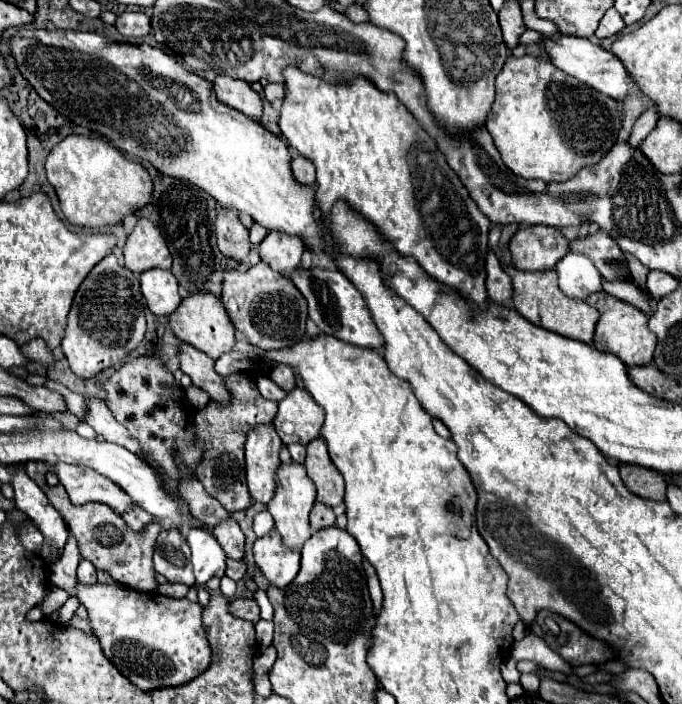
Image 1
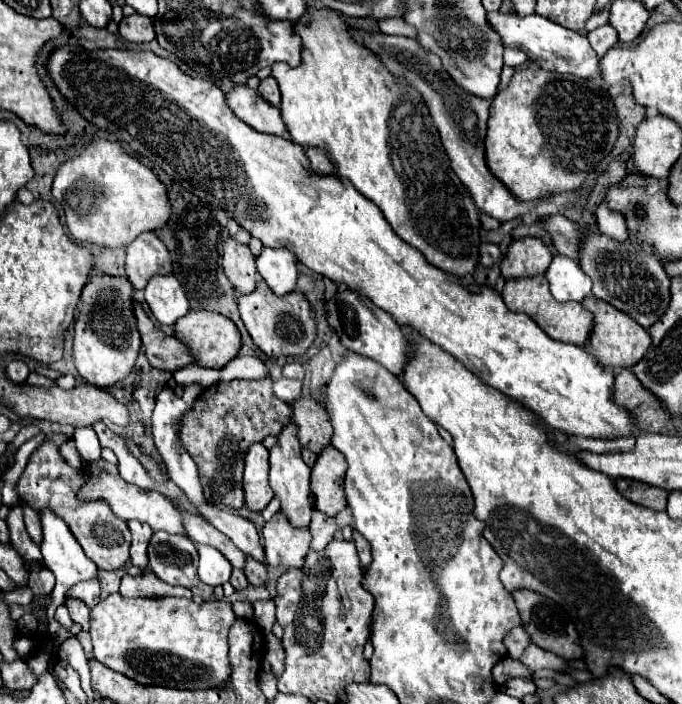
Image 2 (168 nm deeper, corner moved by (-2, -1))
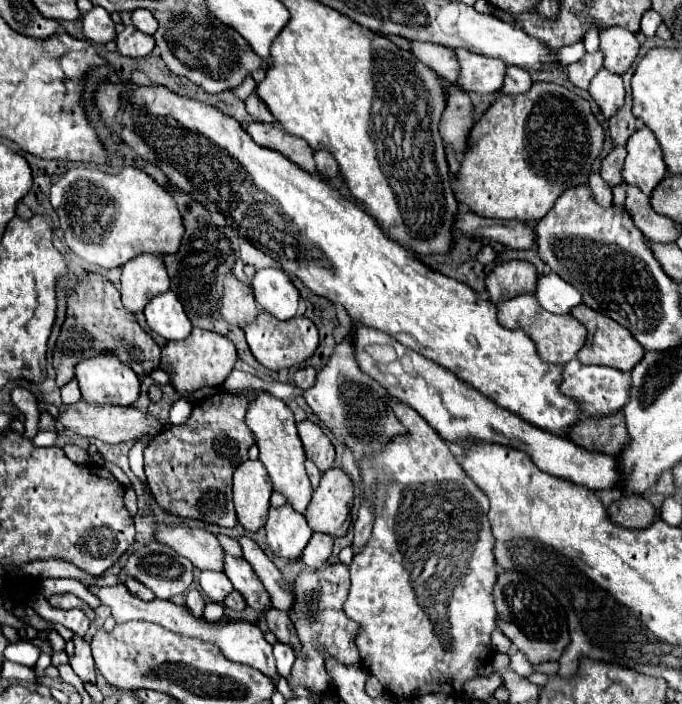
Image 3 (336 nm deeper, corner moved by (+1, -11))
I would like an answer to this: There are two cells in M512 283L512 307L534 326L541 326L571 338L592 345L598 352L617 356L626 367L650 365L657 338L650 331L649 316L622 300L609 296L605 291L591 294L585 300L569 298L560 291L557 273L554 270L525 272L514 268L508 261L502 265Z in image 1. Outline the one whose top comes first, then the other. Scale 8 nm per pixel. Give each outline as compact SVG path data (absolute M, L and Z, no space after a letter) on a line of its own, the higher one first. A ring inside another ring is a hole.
M508 261L502 268L510 275L513 291L511 305L518 314L534 326L541 326L565 338L592 345L600 317L599 311L589 306L585 300L565 296L564 292L560 291L557 273L554 270L525 272L514 268Z
M605 291L591 294L585 302L599 311L600 317L597 322L592 346L598 352L610 353L617 356L626 367L650 365L657 338L650 331L649 316L642 314L641 310L634 308L631 304L623 303L622 300L609 296Z

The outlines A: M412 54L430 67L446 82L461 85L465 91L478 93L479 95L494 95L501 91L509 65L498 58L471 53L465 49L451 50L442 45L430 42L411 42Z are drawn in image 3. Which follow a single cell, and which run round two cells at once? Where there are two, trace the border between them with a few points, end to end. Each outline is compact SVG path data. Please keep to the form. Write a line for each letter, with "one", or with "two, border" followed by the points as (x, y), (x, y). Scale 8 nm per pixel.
A: two, border (455, 50), (455, 57), (459, 63), (459, 77), (457, 81)

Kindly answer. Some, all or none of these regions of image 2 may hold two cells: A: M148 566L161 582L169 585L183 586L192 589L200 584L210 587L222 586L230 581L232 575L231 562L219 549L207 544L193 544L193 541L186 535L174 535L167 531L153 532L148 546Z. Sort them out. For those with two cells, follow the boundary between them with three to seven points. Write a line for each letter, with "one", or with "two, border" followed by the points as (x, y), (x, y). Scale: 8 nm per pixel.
A: two, border (196, 544), (197, 576), (201, 583)

